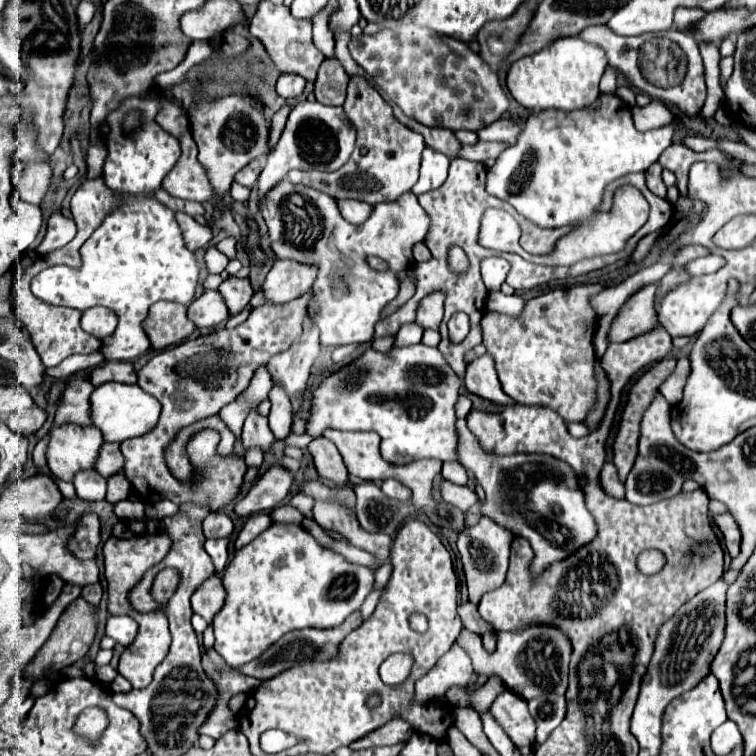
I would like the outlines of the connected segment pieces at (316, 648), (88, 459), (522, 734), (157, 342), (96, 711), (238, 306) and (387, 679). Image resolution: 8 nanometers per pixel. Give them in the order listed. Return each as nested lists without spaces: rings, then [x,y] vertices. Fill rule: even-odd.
[[[353,612],[339,628],[331,628],[331,630],[319,630],[319,628],[303,628],[303,630],[293,630],[285,636],[279,638],[279,642],[275,642],[269,650],[265,650],[265,654],[261,654],[261,658],[255,658],[253,662],[247,662],[245,666],[239,666],[235,668],[237,672],[245,674],[245,676],[253,676],[253,678],[259,678],[259,680],[269,680],[297,664],[305,664],[305,662],[323,662],[323,660],[329,660],[337,654],[337,646],[343,642],[343,638],[355,630],[357,626],[361,626],[361,614],[359,612]]]
[[[53,426],[49,430],[47,466],[55,478],[71,482],[79,470],[93,468],[103,444],[95,426]]]
[[[505,690],[499,698],[493,700],[489,708],[491,716],[499,720],[505,734],[515,742],[517,748],[533,746],[535,742],[535,722],[529,714],[528,704],[517,694]]]
[[[175,302],[153,304],[141,326],[145,326],[145,334],[153,350],[163,350],[167,346],[179,344],[195,330],[193,322],[187,320],[187,308]]]
[[[85,708],[75,722],[73,732],[89,742],[99,742],[103,730],[108,725],[108,717],[105,710],[101,708]]]
[[[227,278],[219,284],[217,292],[225,298],[225,306],[229,306],[229,316],[239,314],[251,300],[253,290],[249,278]]]
[[[401,654],[388,657],[380,666],[379,674],[385,684],[397,685],[403,683],[411,673],[413,657]]]

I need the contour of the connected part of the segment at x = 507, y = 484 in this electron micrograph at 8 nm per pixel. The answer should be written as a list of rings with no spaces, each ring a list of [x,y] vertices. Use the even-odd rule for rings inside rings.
[[[477,450],[469,466],[485,488],[485,500],[479,506],[481,514],[531,542],[535,550],[533,570],[543,572],[551,562],[571,556],[573,550],[595,538],[593,516],[583,504],[575,472],[565,462],[545,454],[487,456]]]

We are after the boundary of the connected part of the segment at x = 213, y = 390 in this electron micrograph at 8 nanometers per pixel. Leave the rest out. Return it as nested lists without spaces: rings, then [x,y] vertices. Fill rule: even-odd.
[[[311,290],[305,292],[301,298],[293,302],[285,302],[281,306],[265,304],[255,308],[249,318],[233,330],[219,328],[219,332],[211,332],[207,336],[199,336],[195,340],[187,340],[179,346],[173,346],[157,356],[153,356],[139,372],[137,372],[137,386],[145,392],[155,396],[161,402],[161,418],[149,434],[125,440],[121,444],[121,452],[125,454],[125,476],[137,490],[141,502],[159,502],[163,498],[183,504],[209,504],[211,510],[219,510],[225,504],[233,502],[237,490],[243,482],[243,474],[247,470],[243,458],[233,456],[217,456],[219,432],[217,430],[199,430],[191,436],[185,446],[185,452],[195,466],[193,482],[179,482],[165,464],[163,450],[175,438],[179,428],[189,426],[205,416],[217,414],[225,404],[233,402],[247,386],[257,366],[269,362],[271,356],[287,350],[299,336],[303,320],[307,318]],[[199,466],[209,466],[206,470],[199,470]]]

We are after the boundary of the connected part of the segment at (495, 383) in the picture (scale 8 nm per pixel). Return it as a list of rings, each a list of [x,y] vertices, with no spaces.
[[[481,356],[475,358],[469,366],[467,366],[467,374],[465,374],[465,388],[475,394],[481,396],[493,404],[499,406],[513,406],[515,402],[501,390],[497,372],[495,372],[495,362],[491,356]]]

